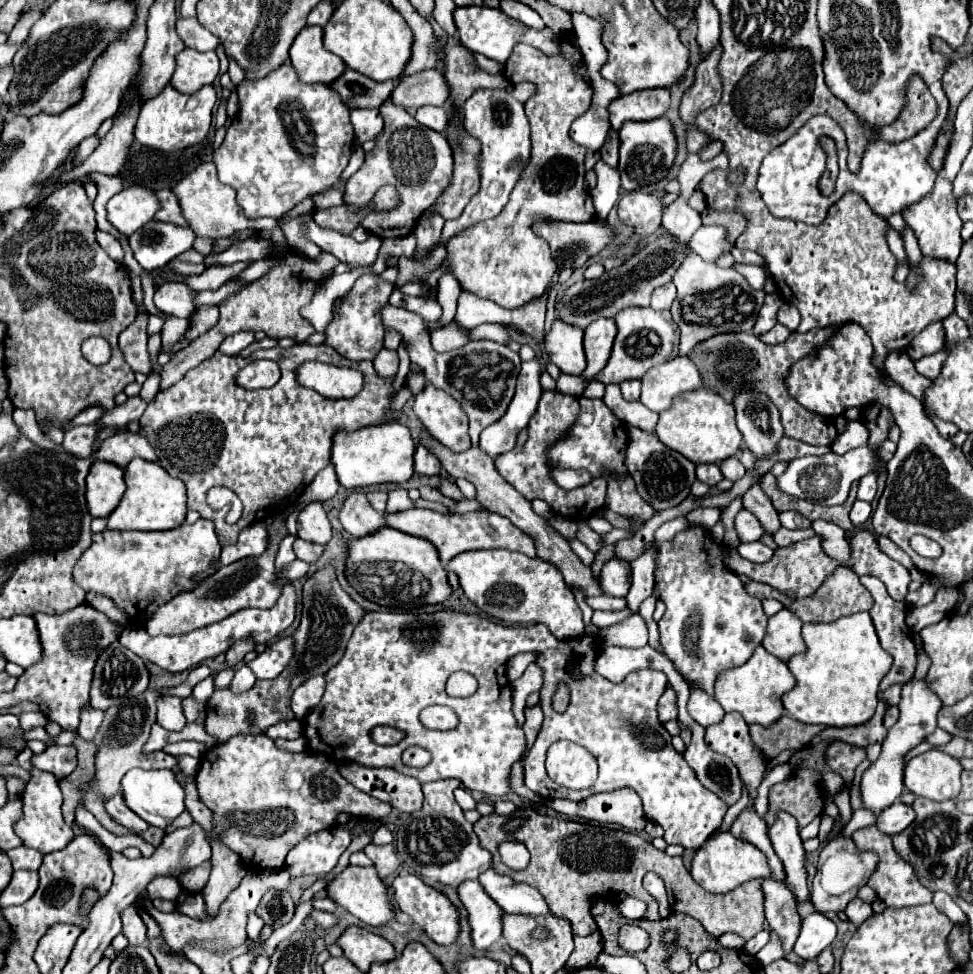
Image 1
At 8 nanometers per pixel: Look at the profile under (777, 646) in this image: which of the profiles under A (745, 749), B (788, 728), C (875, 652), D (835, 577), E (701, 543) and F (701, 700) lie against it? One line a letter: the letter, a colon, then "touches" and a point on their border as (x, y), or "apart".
A: apart
B: apart
C: touches (804, 643)
D: touches (794, 613)
E: touches (765, 631)
F: apart

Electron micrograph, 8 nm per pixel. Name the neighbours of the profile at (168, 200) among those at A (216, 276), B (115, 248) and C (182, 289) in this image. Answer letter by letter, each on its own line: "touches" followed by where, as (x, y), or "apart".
A: apart
B: apart
C: apart

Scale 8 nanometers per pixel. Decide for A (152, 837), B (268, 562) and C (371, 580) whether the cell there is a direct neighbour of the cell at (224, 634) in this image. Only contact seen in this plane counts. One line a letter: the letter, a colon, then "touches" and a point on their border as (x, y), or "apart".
A: apart
B: touches (215, 621)
C: apart

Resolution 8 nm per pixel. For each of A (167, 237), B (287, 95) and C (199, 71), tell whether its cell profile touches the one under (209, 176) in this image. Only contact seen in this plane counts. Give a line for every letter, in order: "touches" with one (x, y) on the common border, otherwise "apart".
A: touches (192, 229)
B: touches (232, 187)
C: apart

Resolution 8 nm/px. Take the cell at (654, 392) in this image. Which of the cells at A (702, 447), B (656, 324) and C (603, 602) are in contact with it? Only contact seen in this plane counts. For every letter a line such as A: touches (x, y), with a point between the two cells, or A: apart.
A: touches (677, 395)
B: touches (655, 366)
C: apart

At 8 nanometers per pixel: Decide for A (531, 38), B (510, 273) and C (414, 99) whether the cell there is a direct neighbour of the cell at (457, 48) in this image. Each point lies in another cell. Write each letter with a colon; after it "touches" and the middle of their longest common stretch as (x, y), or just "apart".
A: touches (464, 44)
B: touches (506, 77)
C: touches (447, 84)

